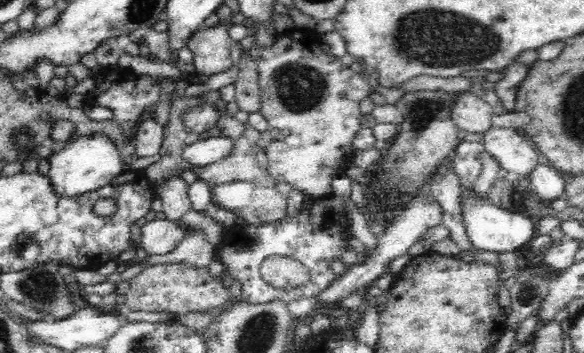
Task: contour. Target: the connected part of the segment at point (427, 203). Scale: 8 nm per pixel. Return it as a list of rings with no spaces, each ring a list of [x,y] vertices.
[[[419,195],[417,199],[413,199],[413,201],[407,205],[407,209],[403,209],[403,211],[399,213],[399,217],[397,217],[393,223],[387,225],[387,231],[377,237],[375,249],[369,251],[367,257],[365,257],[363,261],[359,261],[357,265],[349,265],[349,269],[345,271],[345,275],[337,277],[337,279],[331,283],[331,287],[329,287],[327,291],[323,291],[323,295],[317,297],[317,301],[323,303],[323,305],[333,305],[333,303],[339,303],[339,301],[341,301],[345,295],[349,295],[349,293],[359,293],[359,291],[365,293],[365,289],[367,289],[371,283],[375,283],[381,275],[389,273],[389,263],[391,263],[393,259],[405,255],[407,249],[409,249],[413,243],[417,243],[431,227],[441,225],[441,223],[443,223],[443,217],[445,217],[445,211],[443,211],[443,203],[439,203],[439,199],[429,197],[429,195],[423,195],[423,197]]]

